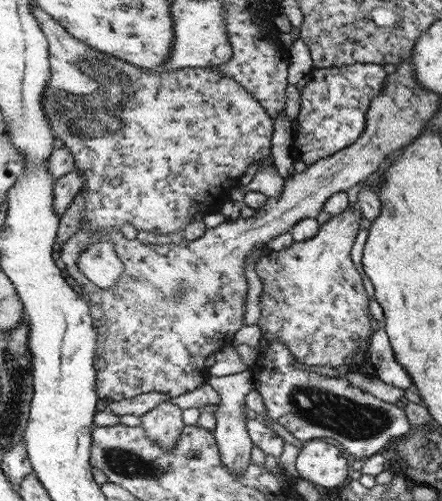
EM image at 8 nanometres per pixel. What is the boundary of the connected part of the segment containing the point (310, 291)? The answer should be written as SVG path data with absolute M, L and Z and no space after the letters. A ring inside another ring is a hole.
M350 204L341 214L332 216L320 226L316 236L303 242L294 242L282 251L266 249L256 262L255 270L263 284L259 299L261 309L260 326L266 340L281 340L288 345L288 350L297 363L309 366L353 366L353 357L366 338L371 337L369 320L369 296L365 292L361 272L351 262L351 248L359 232L361 212L358 204Z

